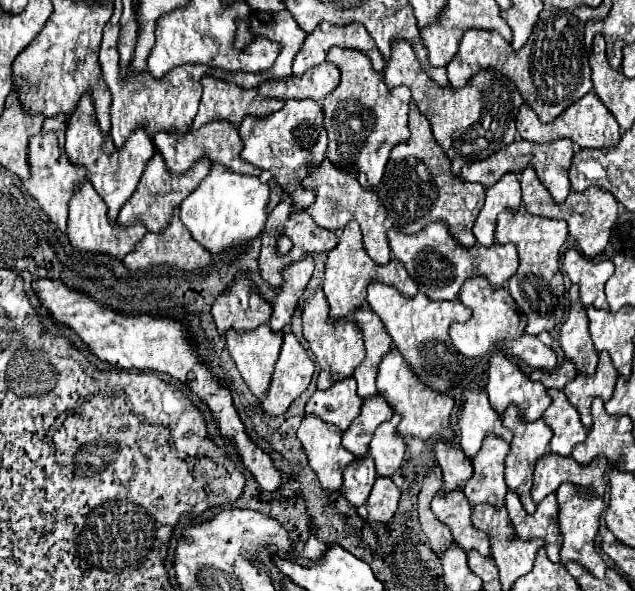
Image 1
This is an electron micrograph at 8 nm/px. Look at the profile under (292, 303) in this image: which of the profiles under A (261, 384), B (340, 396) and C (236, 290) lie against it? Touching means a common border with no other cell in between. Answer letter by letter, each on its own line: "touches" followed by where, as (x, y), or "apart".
A: touches (273, 330)
B: apart
C: touches (271, 314)

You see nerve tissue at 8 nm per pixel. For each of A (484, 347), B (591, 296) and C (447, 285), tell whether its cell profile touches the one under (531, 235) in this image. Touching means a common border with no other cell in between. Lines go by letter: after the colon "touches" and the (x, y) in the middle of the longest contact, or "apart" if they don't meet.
A: touches (519, 312)
B: touches (561, 267)
C: touches (517, 255)

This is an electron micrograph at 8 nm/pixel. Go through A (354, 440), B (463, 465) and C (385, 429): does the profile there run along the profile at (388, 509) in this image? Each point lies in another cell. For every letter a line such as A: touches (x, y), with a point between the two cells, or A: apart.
A: apart
B: apart
C: touches (384, 476)

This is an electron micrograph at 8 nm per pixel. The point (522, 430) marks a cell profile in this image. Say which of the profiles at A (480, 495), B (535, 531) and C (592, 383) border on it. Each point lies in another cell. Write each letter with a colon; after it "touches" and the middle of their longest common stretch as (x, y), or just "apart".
A: touches (504, 467)
B: touches (522, 503)
C: apart

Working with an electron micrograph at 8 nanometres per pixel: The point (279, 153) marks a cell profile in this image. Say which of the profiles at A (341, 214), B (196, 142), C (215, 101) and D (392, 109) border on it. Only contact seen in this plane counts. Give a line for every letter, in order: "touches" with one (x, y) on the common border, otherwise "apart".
A: touches (310, 189)
B: touches (241, 150)
C: touches (261, 117)
D: touches (325, 129)

